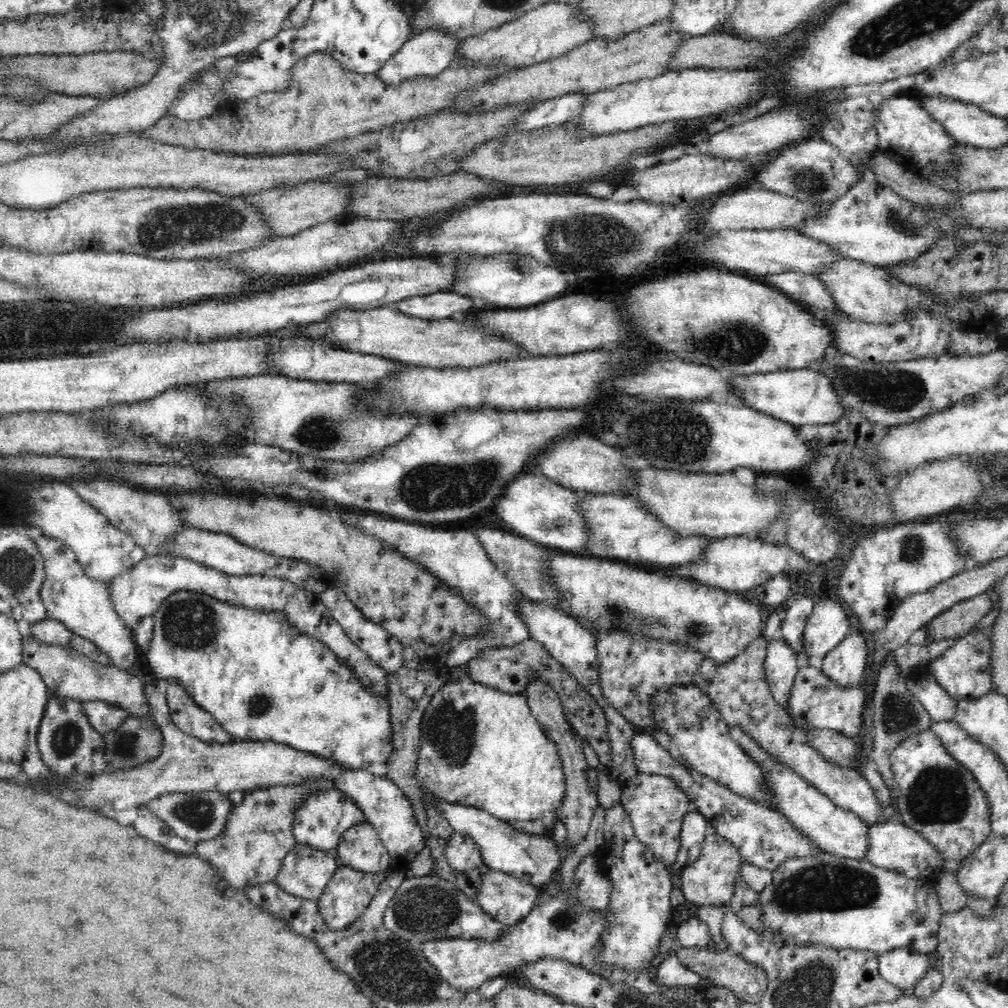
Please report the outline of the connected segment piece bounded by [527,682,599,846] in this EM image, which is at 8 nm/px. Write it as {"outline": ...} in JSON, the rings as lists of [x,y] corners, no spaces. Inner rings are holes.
{"outline":[[[534,682],[528,686],[527,701],[535,720],[539,722],[546,736],[554,743],[561,758],[566,790],[562,799],[562,806],[558,808],[554,816],[562,821],[568,829],[568,837],[564,844],[577,846],[584,840],[591,818],[594,817],[599,808],[599,800],[597,799],[598,776],[593,771],[594,768],[588,764],[588,758],[584,754],[585,740],[574,730],[572,723],[566,718],[562,701],[555,695],[555,692],[541,682]]]}

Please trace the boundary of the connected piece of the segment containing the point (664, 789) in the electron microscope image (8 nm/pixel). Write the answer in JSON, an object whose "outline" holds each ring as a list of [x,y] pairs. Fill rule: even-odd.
{"outline":[[[637,773],[622,784],[623,808],[633,824],[637,840],[646,846],[660,864],[678,869],[678,854],[681,848],[680,834],[684,816],[689,814],[689,799],[672,779],[656,774]]]}

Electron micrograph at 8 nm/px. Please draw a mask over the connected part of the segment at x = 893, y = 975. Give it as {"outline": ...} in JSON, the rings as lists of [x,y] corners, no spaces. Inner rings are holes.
{"outline":[[[910,949],[890,950],[878,955],[880,974],[899,989],[912,988],[928,975],[932,966],[929,955]]]}

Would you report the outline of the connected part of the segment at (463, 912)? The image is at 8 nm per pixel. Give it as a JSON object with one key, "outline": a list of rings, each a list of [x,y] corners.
{"outline":[[[433,874],[405,878],[394,898],[389,902],[383,925],[412,946],[430,939],[460,938],[494,944],[514,930],[512,923],[492,917],[482,903],[466,898],[452,883],[440,880]]]}

